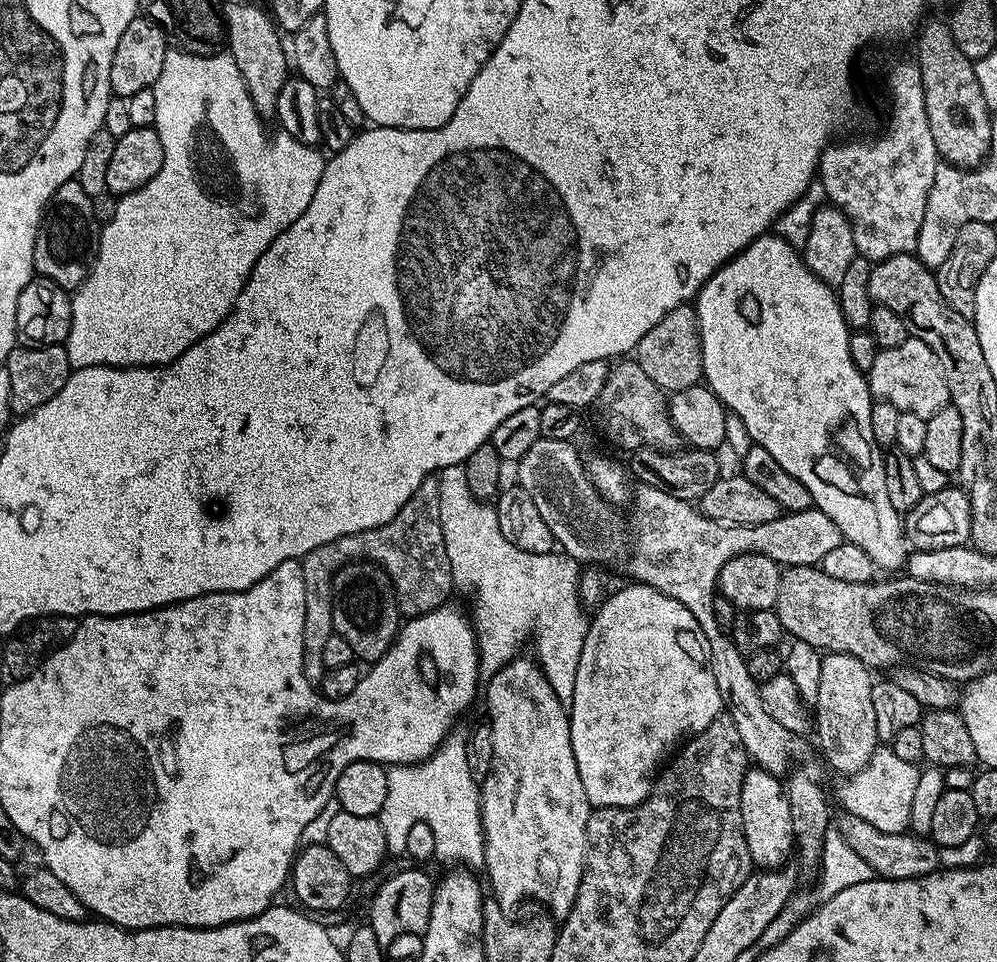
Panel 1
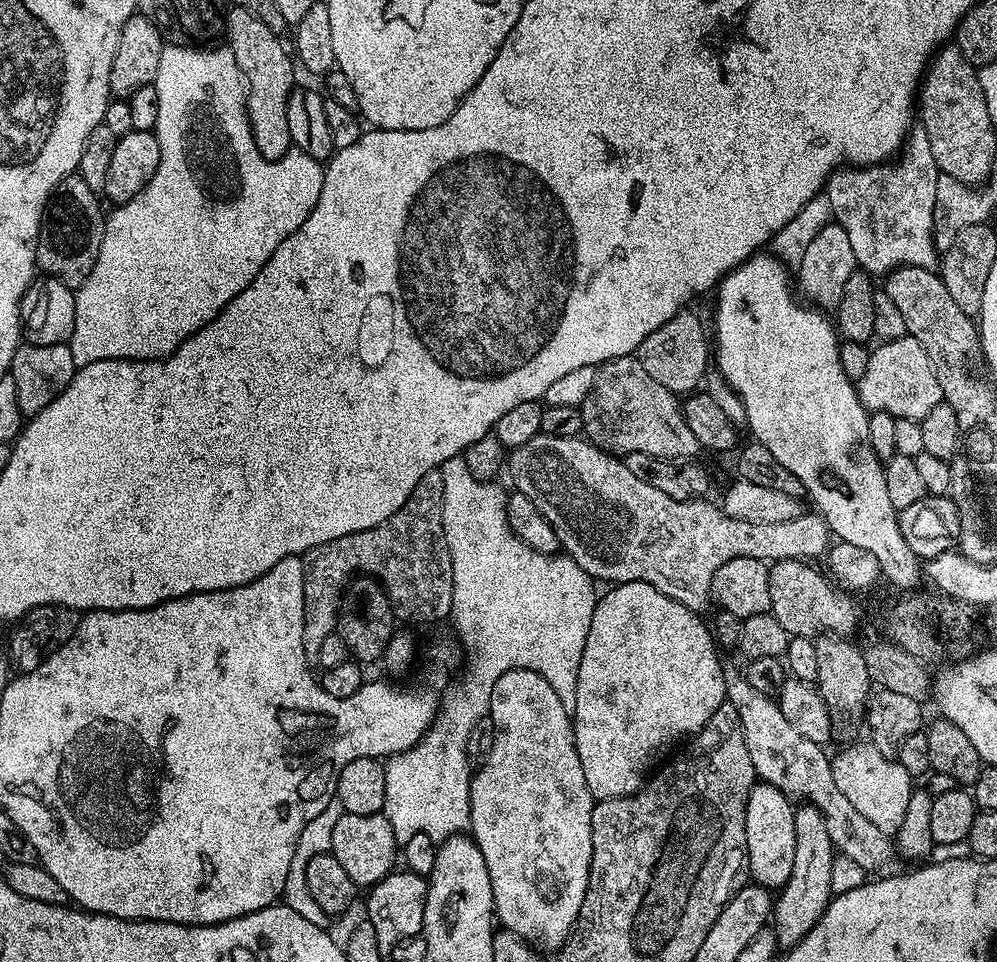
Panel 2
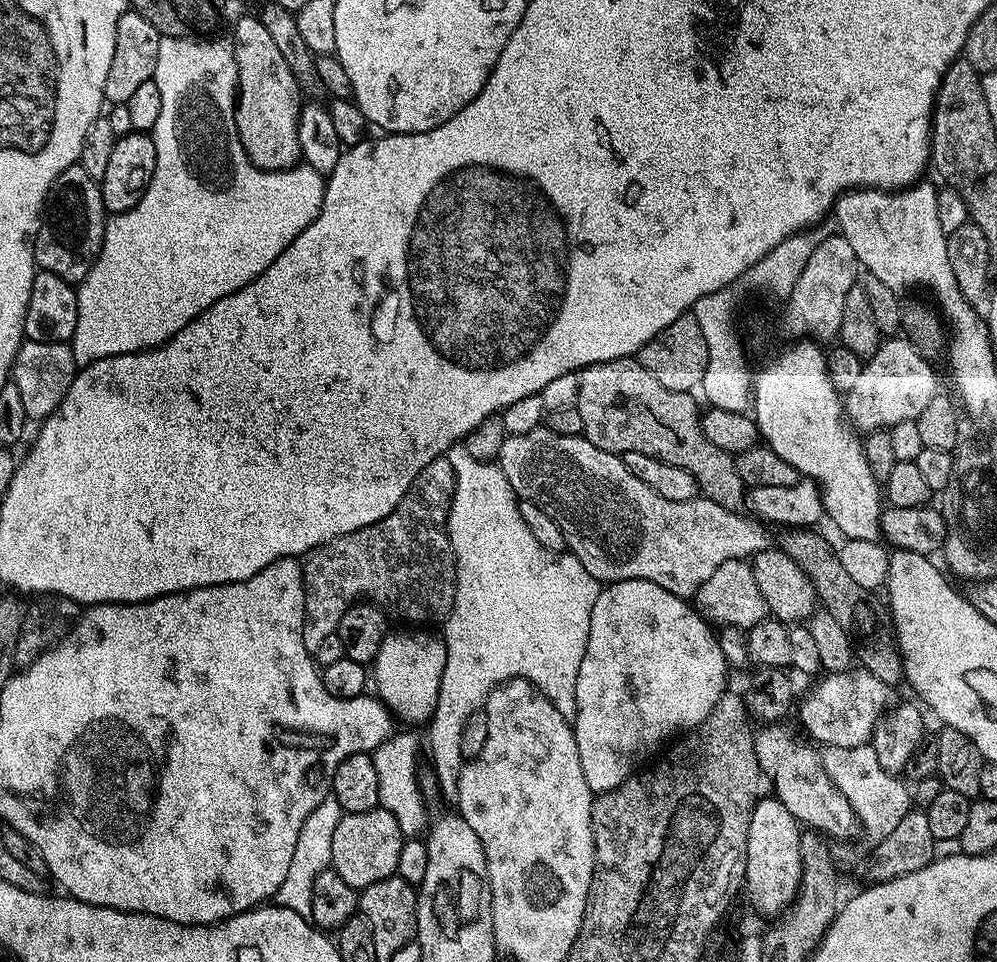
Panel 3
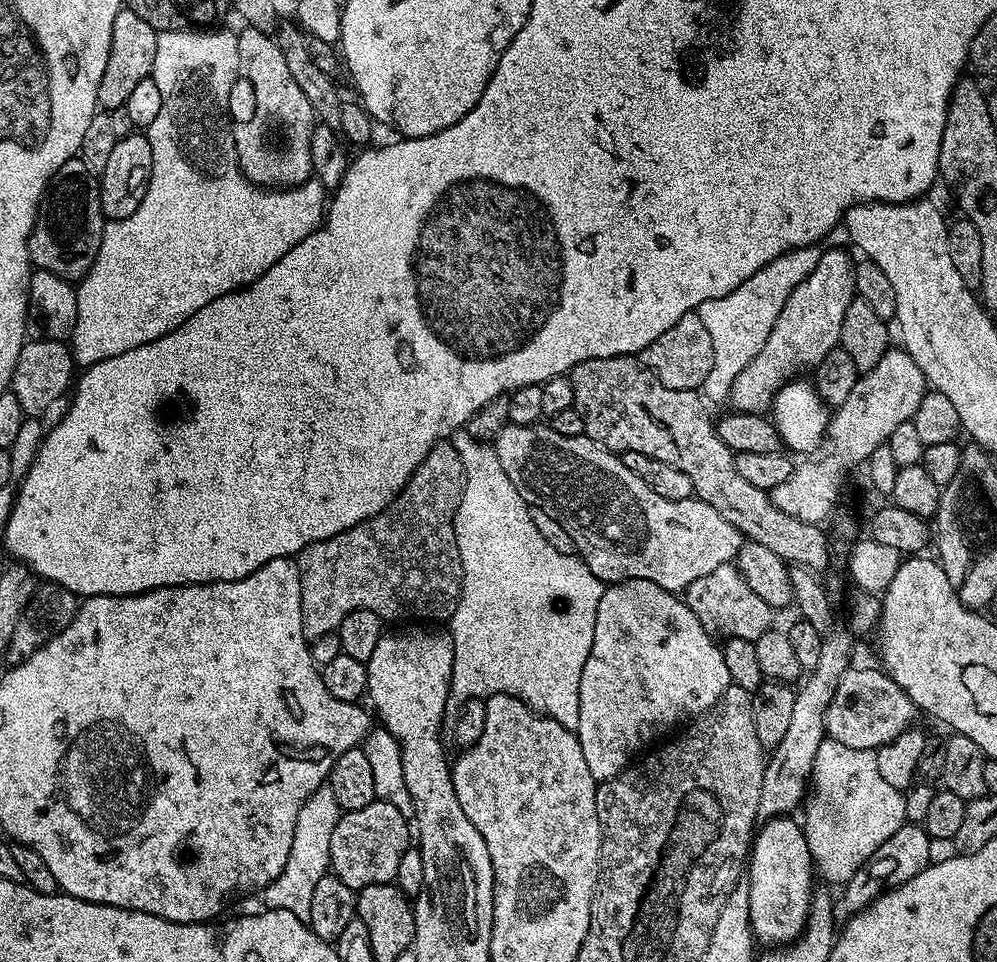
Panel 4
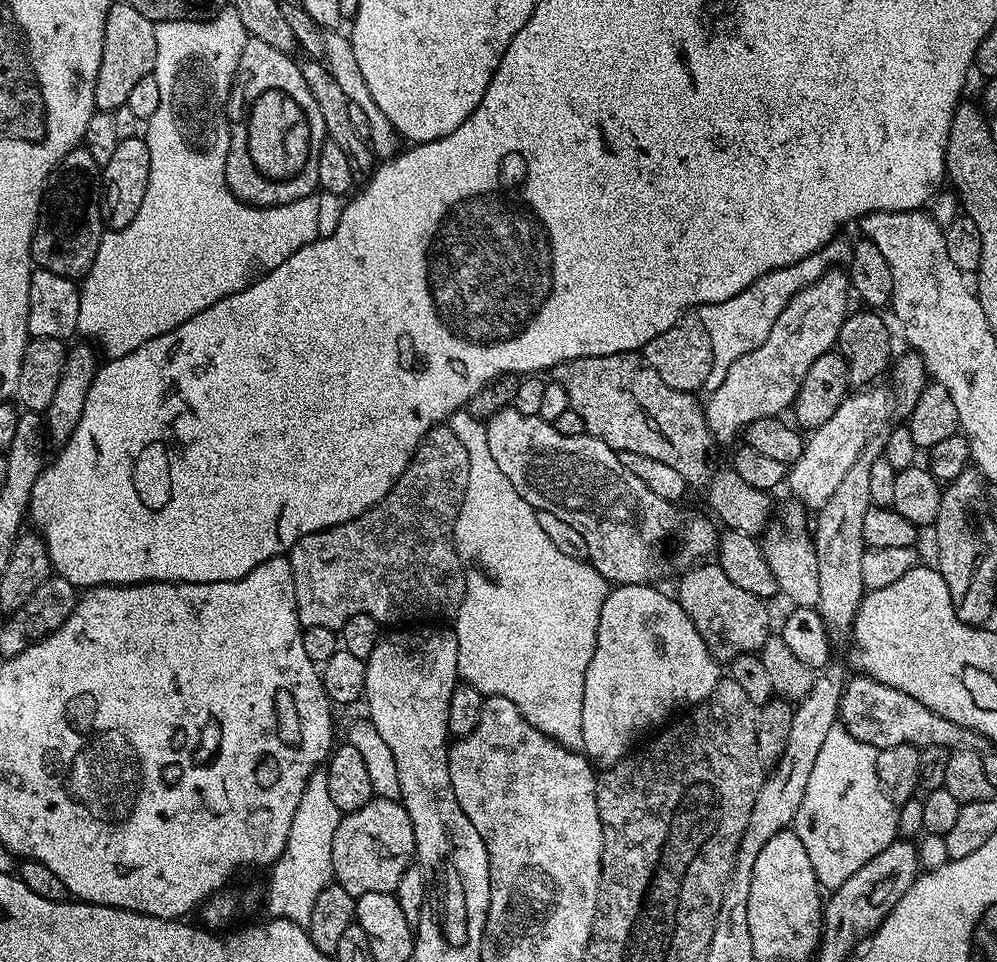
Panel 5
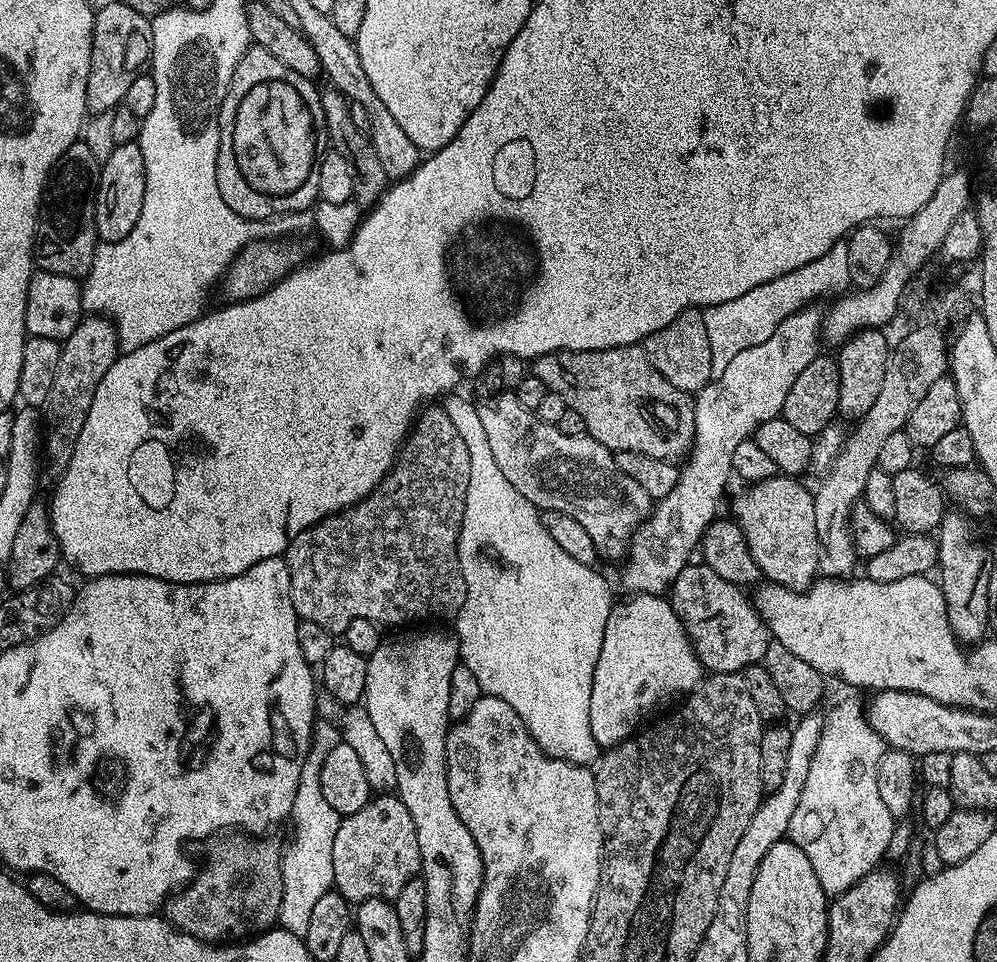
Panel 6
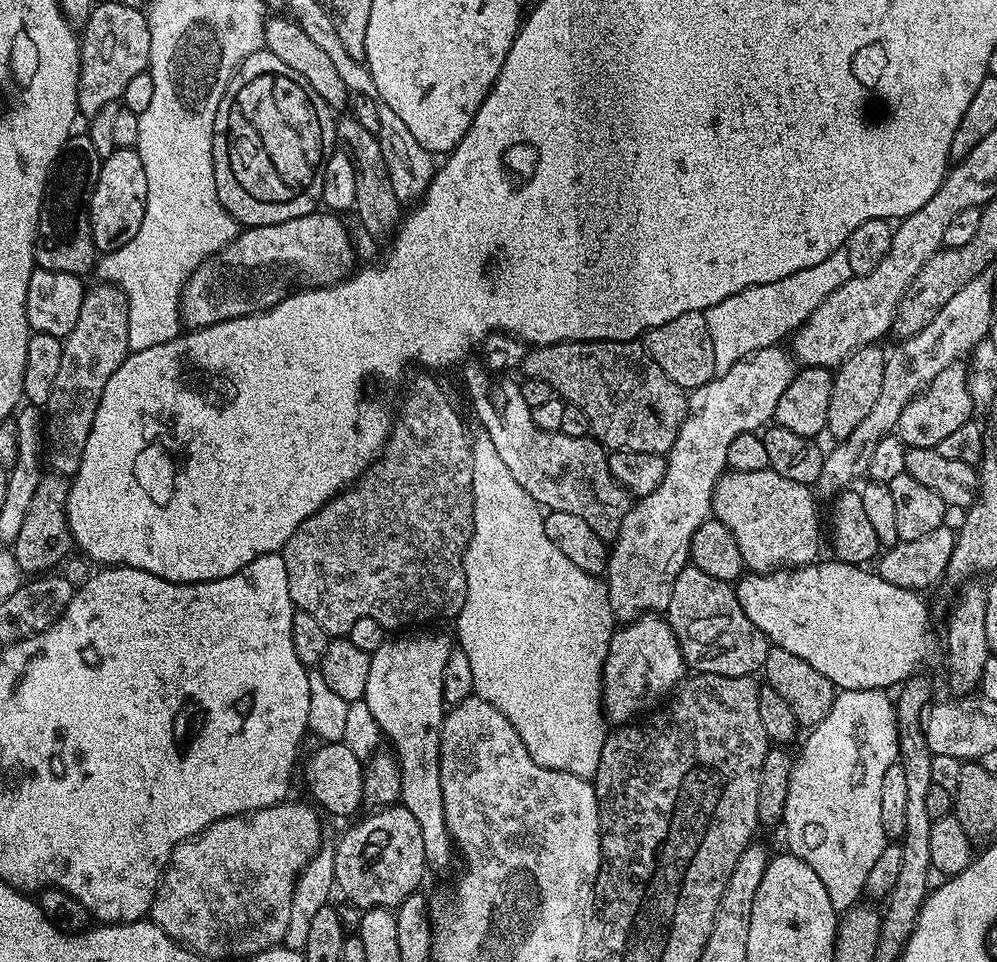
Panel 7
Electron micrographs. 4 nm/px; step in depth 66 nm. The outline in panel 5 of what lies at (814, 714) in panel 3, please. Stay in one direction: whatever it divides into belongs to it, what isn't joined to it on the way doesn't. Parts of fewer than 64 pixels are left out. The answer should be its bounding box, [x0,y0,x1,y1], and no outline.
[839,674,981,750]

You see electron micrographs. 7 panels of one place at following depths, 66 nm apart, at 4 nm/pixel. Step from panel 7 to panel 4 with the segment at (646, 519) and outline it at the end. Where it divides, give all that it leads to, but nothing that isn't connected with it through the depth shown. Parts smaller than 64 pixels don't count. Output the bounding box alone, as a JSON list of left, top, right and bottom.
[727,247,857,413]

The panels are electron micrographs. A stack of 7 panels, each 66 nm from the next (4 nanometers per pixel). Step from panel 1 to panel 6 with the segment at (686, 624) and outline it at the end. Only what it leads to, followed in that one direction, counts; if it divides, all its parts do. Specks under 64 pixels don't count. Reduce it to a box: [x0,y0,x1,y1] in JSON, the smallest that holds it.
[590,594,702,750]

